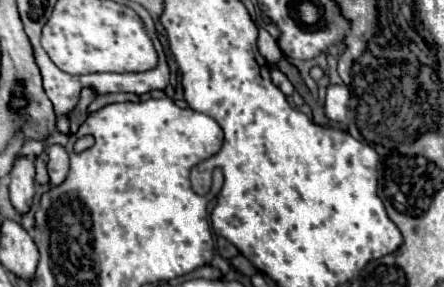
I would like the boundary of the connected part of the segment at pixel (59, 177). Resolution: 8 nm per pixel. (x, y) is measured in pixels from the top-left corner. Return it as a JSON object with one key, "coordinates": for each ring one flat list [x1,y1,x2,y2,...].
{"coordinates":[[51,146,47,150,49,162,47,162,47,172,51,178,51,186,59,186,69,172,69,156,63,146]]}

